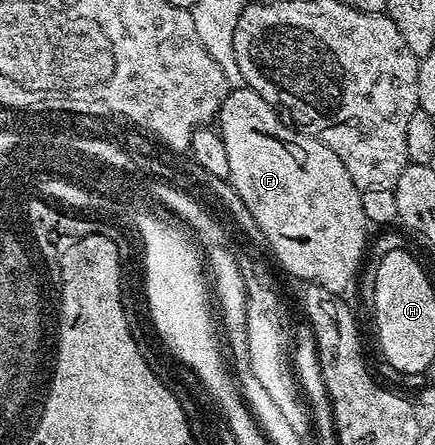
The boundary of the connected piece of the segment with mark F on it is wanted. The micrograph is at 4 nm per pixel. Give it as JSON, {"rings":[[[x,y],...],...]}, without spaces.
{"rings":[[[246,86],[228,91],[219,108],[217,131],[225,142],[226,157],[229,158],[229,184],[234,195],[239,195],[241,203],[247,207],[249,215],[255,219],[261,235],[267,239],[275,260],[291,276],[307,284],[319,284],[325,290],[336,294],[346,293],[363,251],[367,248],[369,225],[365,210],[361,210],[361,192],[349,178],[345,162],[313,137],[292,128],[275,107],[261,94]]]}

